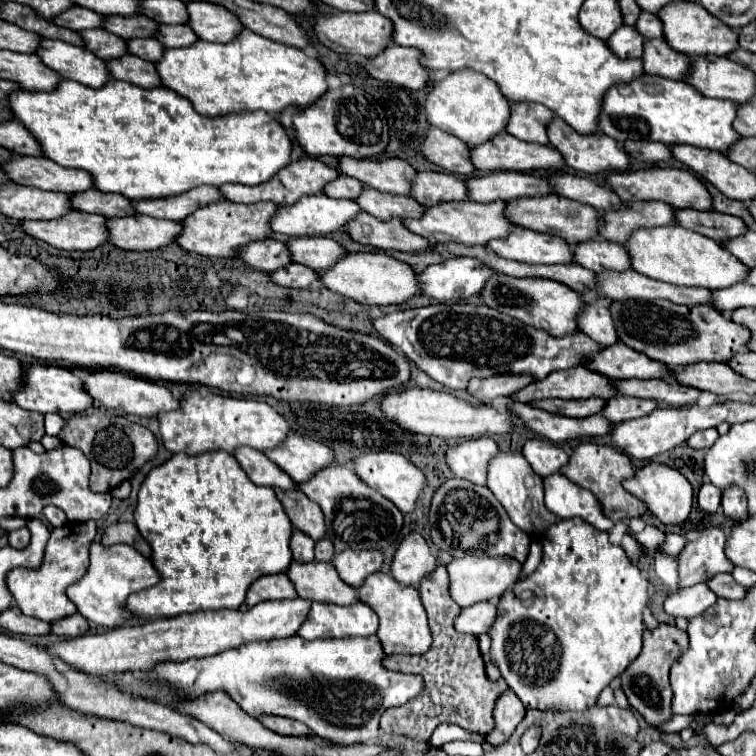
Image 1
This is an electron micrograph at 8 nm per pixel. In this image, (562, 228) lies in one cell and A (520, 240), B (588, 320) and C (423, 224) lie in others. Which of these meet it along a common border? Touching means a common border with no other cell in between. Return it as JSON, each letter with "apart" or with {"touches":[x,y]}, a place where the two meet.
{"A":{"touches":[547,234]},"B":"apart","C":{"touches":[508,217]}}

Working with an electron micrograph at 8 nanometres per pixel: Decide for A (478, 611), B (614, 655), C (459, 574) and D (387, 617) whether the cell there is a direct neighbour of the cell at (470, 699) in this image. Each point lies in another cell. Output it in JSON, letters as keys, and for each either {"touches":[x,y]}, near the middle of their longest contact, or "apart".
{"A":{"touches":[461,632]},"B":{"touches":[505,683]},"C":{"touches":[448,589]},"D":{"touches":[428,627]}}

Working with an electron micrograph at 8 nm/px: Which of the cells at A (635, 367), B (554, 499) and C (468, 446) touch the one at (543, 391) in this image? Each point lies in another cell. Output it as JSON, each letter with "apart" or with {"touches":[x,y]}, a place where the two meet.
{"A":{"touches":[598,372]},"B":"apart","C":"apart"}

